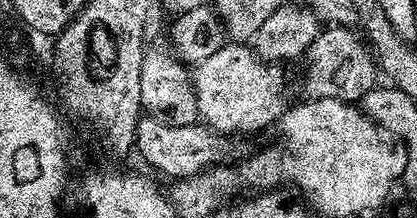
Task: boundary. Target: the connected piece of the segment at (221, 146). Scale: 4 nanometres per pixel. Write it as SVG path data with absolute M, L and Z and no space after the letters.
M142 115L137 121L135 152L138 152L151 167L165 176L173 176L174 181L184 180L216 166L229 166L236 156L248 158L253 155L255 145L252 139L238 138L233 134L214 132L204 123L196 122L185 126L171 126L167 122L156 121L149 115Z

